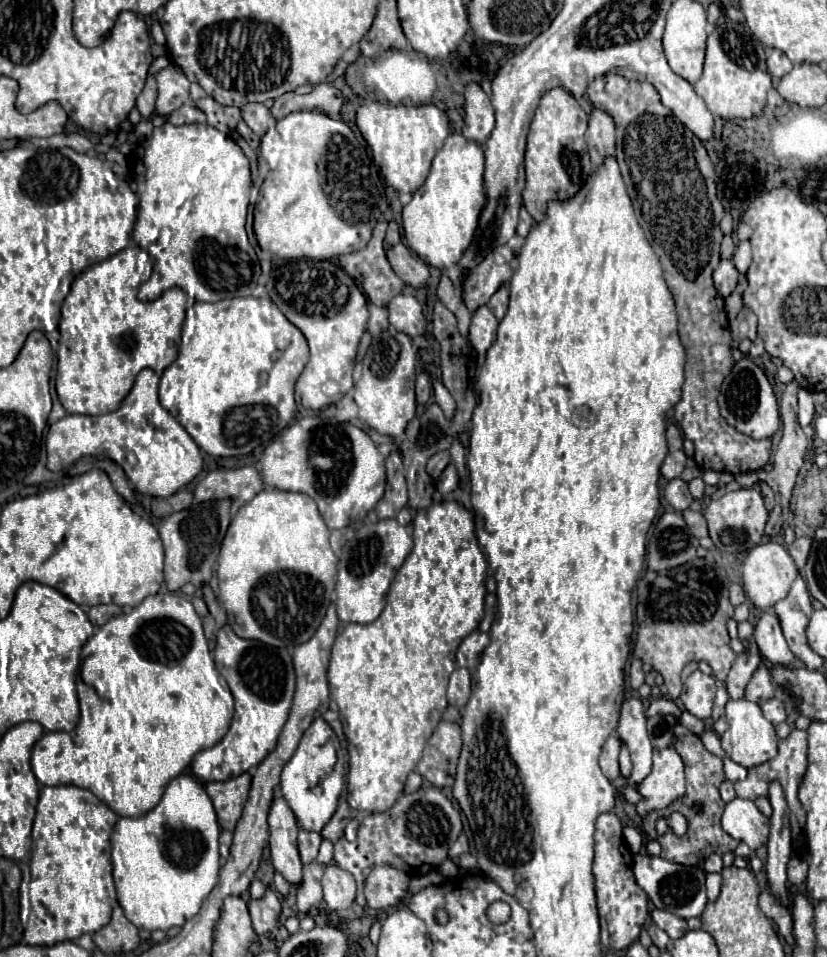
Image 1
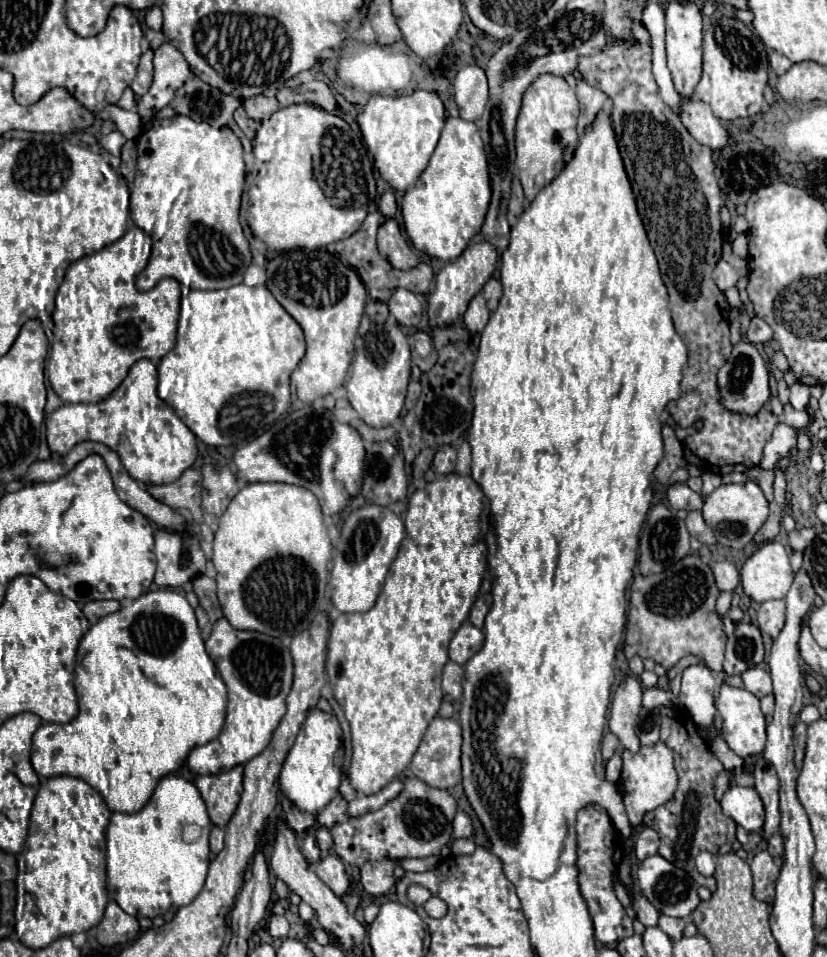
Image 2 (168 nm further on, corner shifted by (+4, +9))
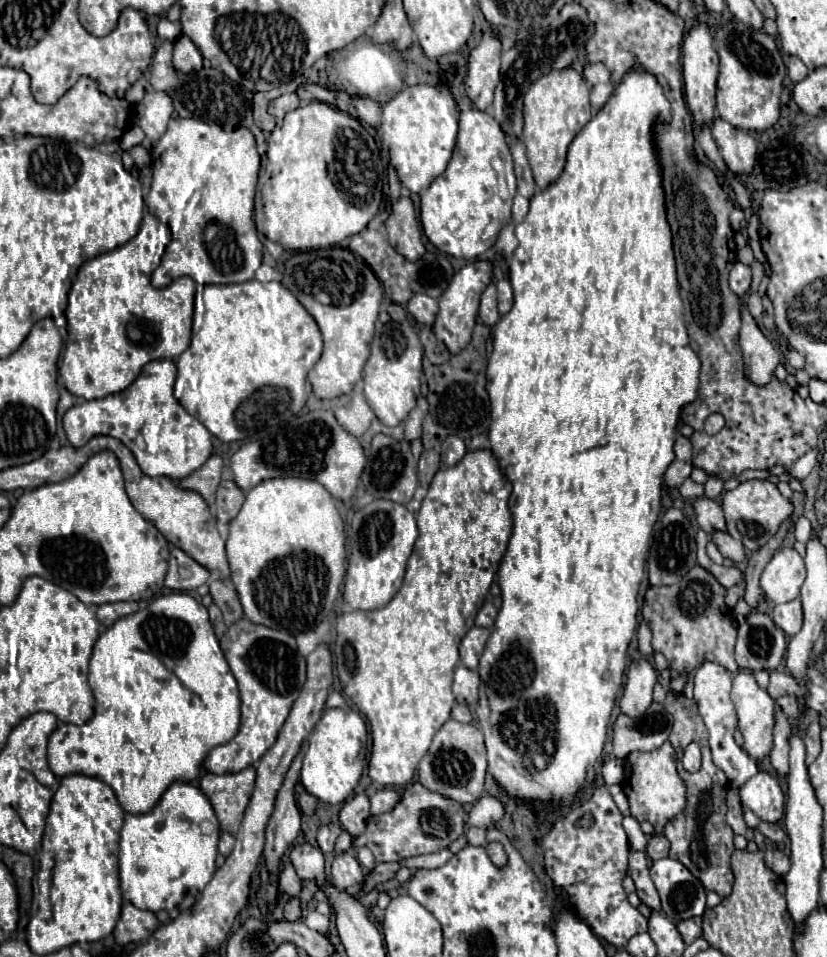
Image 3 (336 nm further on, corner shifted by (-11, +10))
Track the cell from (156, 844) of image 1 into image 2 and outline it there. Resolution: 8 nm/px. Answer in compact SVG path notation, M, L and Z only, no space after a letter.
M176 774L164 776L150 802L140 812L114 812L110 816L106 828L110 896L126 914L136 918L156 918L166 912L176 912L180 906L188 906L188 902L192 902L192 898L202 890L208 874L210 830L212 822L196 786Z

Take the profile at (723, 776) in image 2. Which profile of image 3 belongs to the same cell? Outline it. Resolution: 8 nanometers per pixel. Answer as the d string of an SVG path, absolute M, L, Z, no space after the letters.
M731 787L727 793L727 823L735 833L735 849L745 849L747 839L745 839L745 821L743 821L743 811L741 811L741 801L739 801L739 789Z

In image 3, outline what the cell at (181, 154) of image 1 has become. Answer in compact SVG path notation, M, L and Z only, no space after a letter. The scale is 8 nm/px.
M193 117L171 118L167 133L155 143L151 157L153 181L145 203L149 213L169 225L173 237L163 253L161 265L151 275L151 283L155 287L165 287L173 279L183 275L189 275L199 285L243 283L253 279L255 271L261 265L263 253L263 245L257 237L253 221L253 197L261 163L253 133L245 127L223 129L217 123L203 123Z

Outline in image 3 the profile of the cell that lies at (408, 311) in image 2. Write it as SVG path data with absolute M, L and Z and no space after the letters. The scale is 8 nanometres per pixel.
M415 293L409 303L407 303L407 309L409 313L423 325L431 325L435 321L435 315L439 311L439 305L437 305L437 299L433 297L427 297L425 293Z

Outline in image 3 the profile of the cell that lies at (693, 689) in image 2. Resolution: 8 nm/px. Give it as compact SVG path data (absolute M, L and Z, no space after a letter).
M703 663L697 667L693 681L695 681L695 701L699 707L699 715L703 717L703 723L709 731L709 747L711 747L713 761L727 775L727 779L733 787L741 787L741 785L745 785L745 781L749 777L753 777L757 773L757 769L755 769L757 765L733 739L733 733L737 729L737 715L735 715L735 707L729 699L731 673L725 667L721 667L719 663Z

